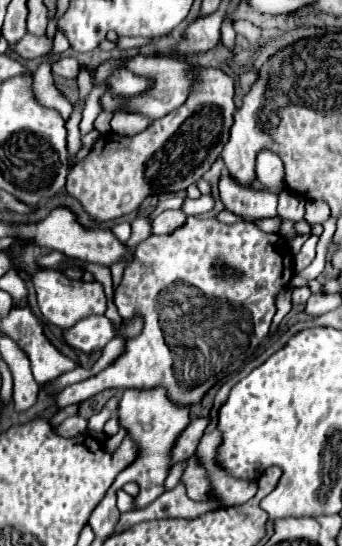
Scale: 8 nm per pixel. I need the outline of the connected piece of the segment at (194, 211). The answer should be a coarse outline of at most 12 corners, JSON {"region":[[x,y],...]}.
{"region":[[210,194],[196,200],[186,198],[182,212],[198,216],[214,206]]}

